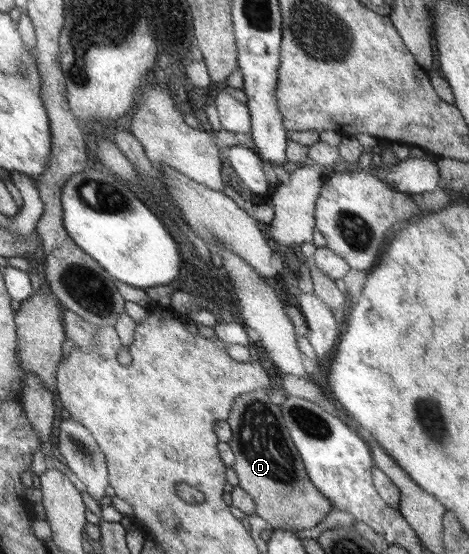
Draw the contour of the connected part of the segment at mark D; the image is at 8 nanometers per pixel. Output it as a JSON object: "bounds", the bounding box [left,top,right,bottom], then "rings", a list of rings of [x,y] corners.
{"bounds":[226,388,332,532],"rings":[[[263,388],[238,395],[227,414],[226,422],[231,430],[231,437],[229,437],[227,445],[233,452],[232,468],[238,482],[236,487],[241,488],[251,496],[254,512],[265,523],[268,523],[272,530],[287,529],[291,532],[298,529],[311,529],[329,513],[332,505],[307,480],[300,455],[285,427],[281,408],[269,402],[268,397],[269,389]]]}

